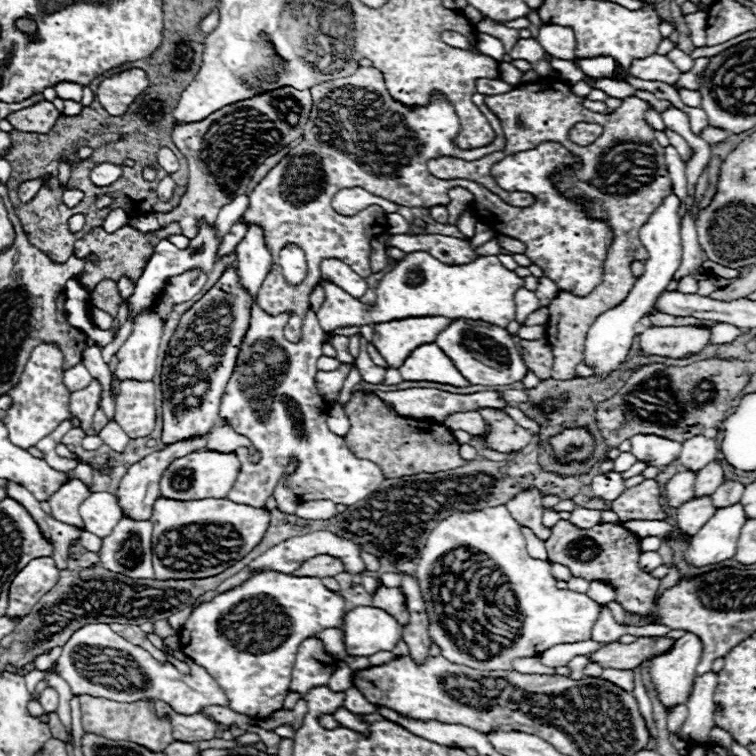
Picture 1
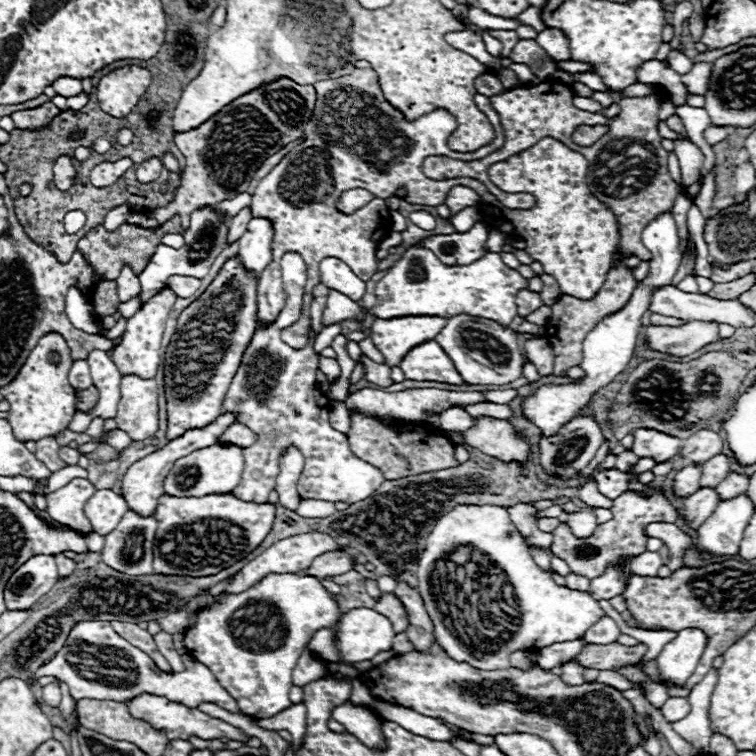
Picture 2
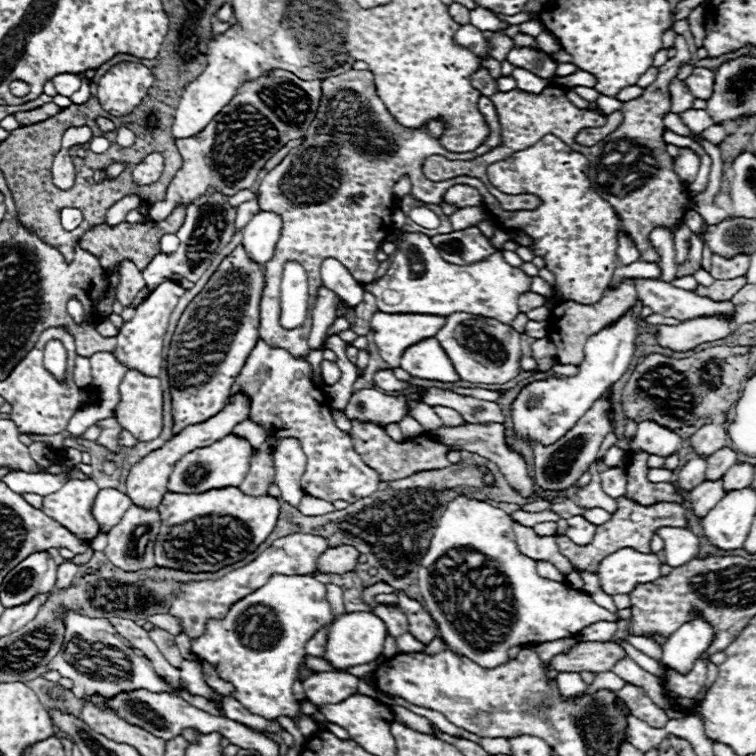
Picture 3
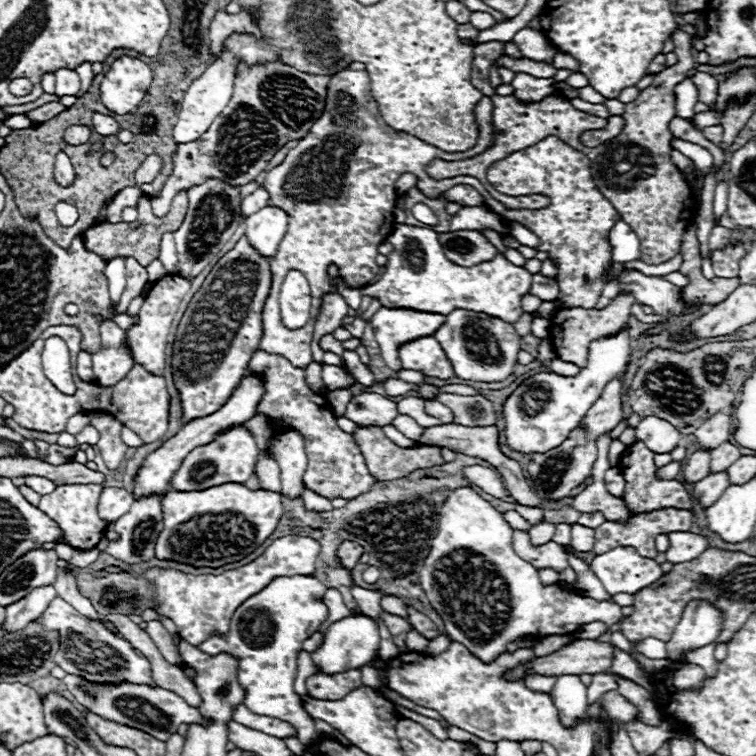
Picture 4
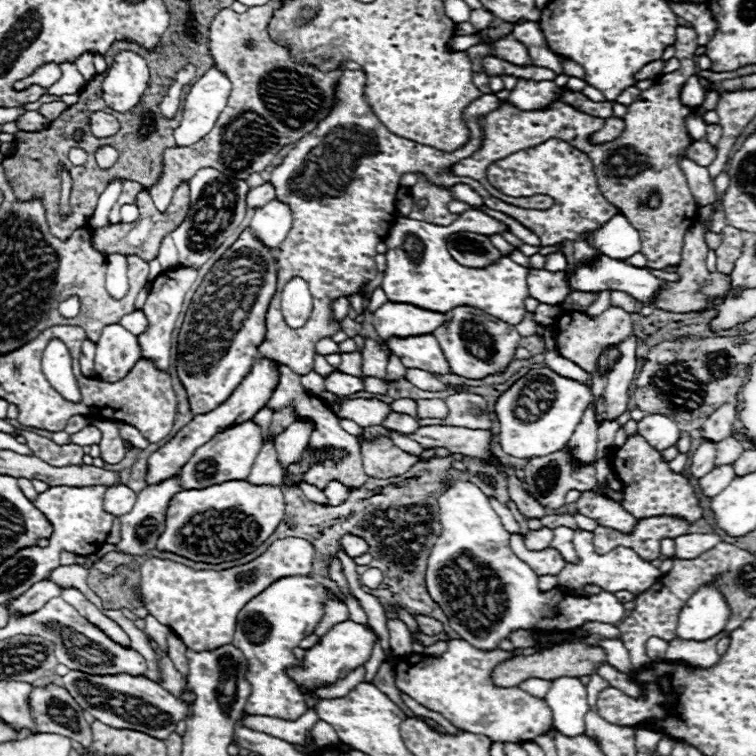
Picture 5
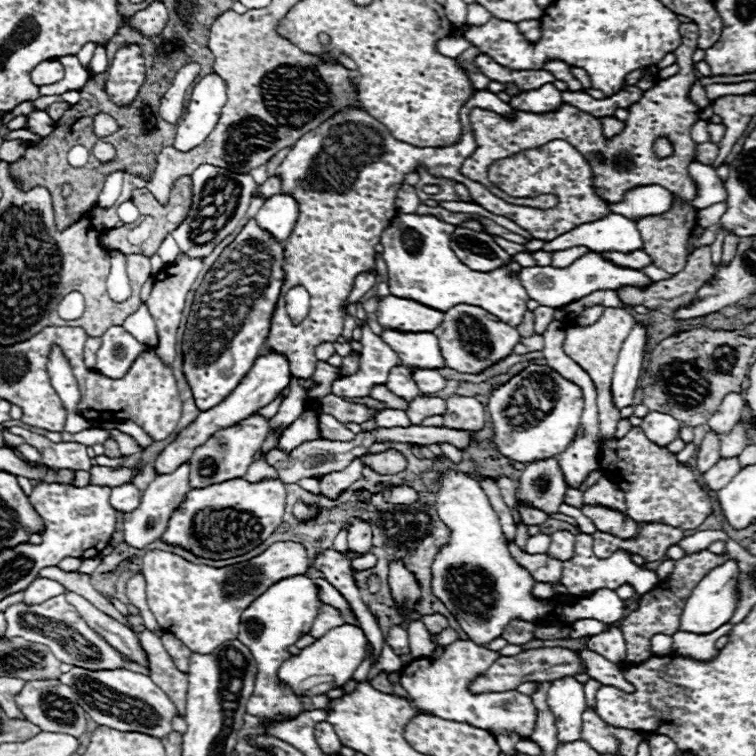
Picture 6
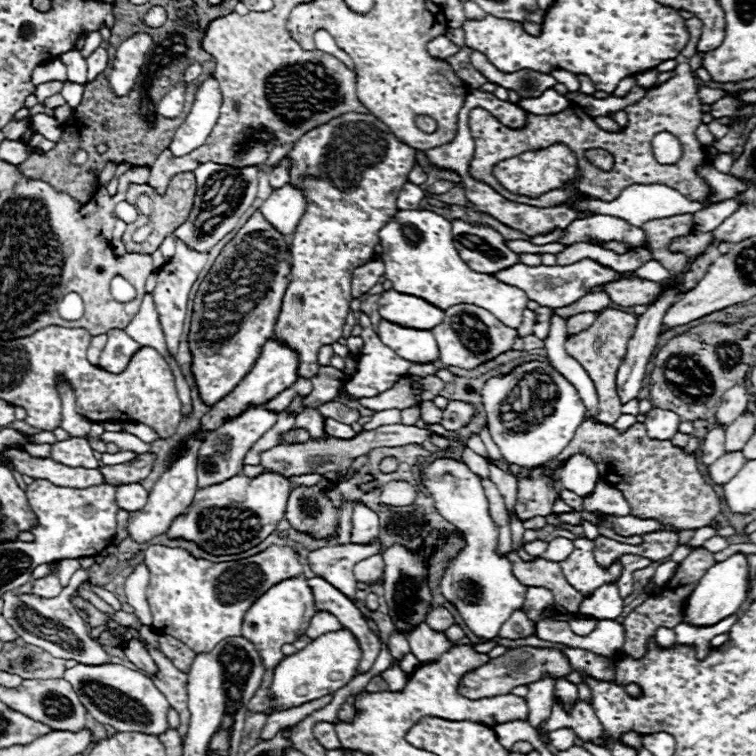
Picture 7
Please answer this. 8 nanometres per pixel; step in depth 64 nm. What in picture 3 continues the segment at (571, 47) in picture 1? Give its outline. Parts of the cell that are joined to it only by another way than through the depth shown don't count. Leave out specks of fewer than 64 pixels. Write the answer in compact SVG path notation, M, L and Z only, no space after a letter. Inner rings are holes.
M544 30L538 38L538 44L540 44L540 48L544 50L544 52L548 52L548 54L554 54L554 52L558 52L558 50L562 50L562 44L560 44L560 40L552 34L552 32L548 32L548 30Z

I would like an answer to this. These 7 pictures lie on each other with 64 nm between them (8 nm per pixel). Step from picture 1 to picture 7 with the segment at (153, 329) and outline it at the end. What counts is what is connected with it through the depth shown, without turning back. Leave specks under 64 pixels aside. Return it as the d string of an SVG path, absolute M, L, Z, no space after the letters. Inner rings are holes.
M176 240L176 254L172 256L172 260L168 260L160 270L158 270L158 282L156 288L152 292L154 304L156 304L156 312L158 312L158 320L166 338L166 346L168 352L172 356L176 356L178 352L178 344L180 344L180 334L182 334L182 326L184 326L184 318L186 318L186 302L188 302L188 292L192 288L192 284L198 278L198 272L204 268L208 260L208 254L194 254L194 250L188 250L180 240Z

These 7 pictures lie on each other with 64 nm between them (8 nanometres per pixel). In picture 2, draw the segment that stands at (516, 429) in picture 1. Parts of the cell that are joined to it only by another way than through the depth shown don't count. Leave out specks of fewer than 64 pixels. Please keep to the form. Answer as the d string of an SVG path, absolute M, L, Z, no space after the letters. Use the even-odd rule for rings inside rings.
M482 416L478 424L464 434L464 440L460 440L458 432L446 432L456 444L468 444L478 448L480 452L500 458L504 462L518 460L524 462L530 442L526 436L520 436L516 428L510 424L510 420L500 420L500 418L490 418Z

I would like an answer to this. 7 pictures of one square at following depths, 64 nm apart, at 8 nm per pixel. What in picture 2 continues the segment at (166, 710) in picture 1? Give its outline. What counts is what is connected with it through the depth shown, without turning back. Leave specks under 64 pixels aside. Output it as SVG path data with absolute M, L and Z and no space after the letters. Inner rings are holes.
M142 694L140 698L134 698L132 702L128 702L128 710L132 710L132 714L136 714L136 718L148 718L148 722L152 722L152 726L156 726L158 730L164 730L168 734L168 738L184 738L188 740L190 736L198 736L204 740L212 740L212 738L230 738L230 740L246 740L248 734L240 732L238 728L218 720L218 718L210 718L200 710L188 710L186 706L168 702L162 696L152 696L152 694Z

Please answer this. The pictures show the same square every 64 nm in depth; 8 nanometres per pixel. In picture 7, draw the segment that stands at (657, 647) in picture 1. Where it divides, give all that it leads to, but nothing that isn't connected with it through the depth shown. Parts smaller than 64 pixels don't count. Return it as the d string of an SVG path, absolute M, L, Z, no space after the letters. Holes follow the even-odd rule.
M530 646L512 648L506 654L488 662L488 666L480 666L480 670L466 674L462 678L458 690L466 698L486 698L492 694L508 694L508 692L512 692L512 688L516 688L520 684L530 684L530 682L540 680L544 674L550 674L552 678L562 678L572 670L574 668L570 666L568 656L562 654L562 650L558 650L558 648L530 648Z

